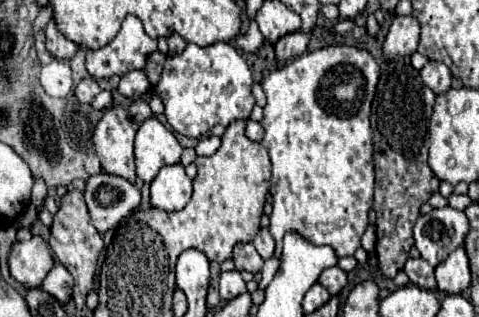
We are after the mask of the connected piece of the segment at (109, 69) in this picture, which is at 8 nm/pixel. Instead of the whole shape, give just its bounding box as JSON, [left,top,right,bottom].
[86,16,156,78]

